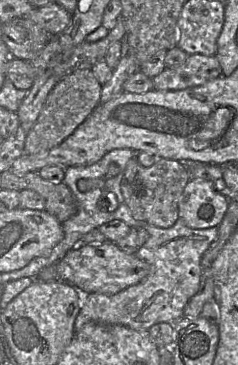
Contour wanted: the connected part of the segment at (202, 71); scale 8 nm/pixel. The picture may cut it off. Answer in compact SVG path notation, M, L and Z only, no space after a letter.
M191 54L186 61L175 68L165 68L160 74L153 77L153 89L156 90L180 90L188 87L199 86L209 80L221 76L221 66L215 55Z

